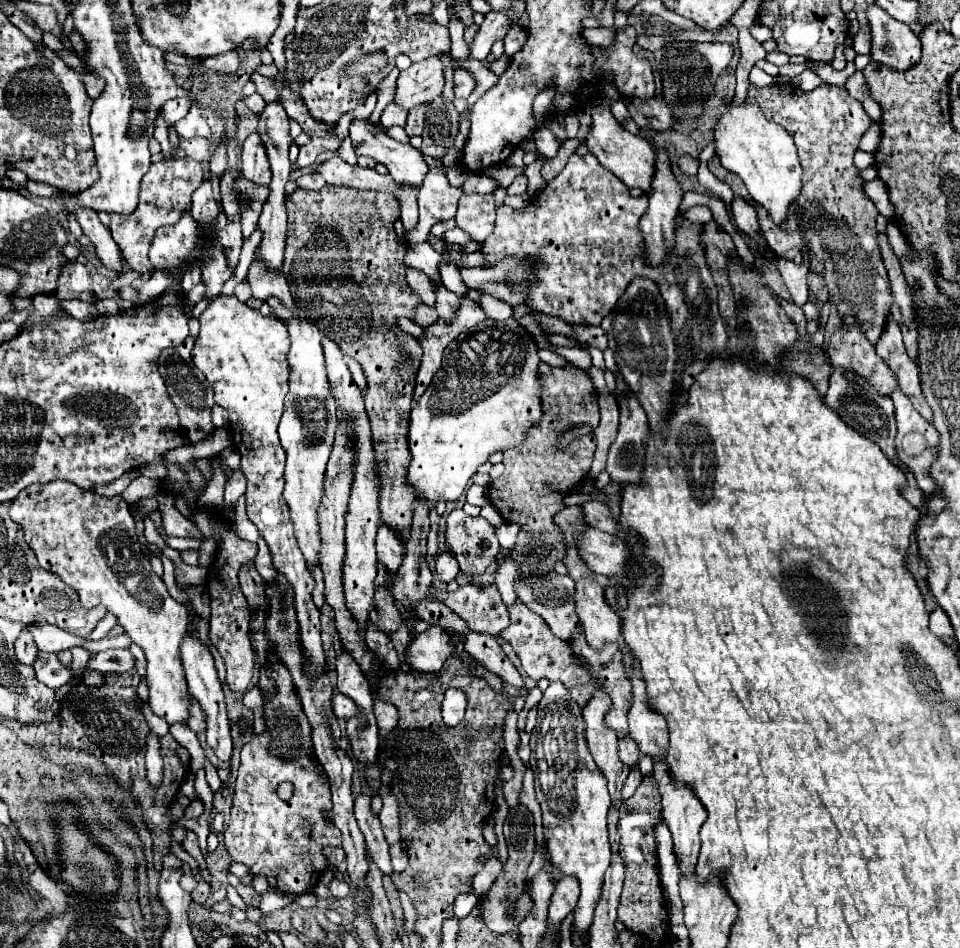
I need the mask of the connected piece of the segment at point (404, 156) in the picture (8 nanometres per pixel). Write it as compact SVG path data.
M363 118L353 120L351 126L349 126L349 138L351 138L353 146L355 146L357 156L369 156L375 162L385 164L395 182L409 182L413 186L421 186L421 182L423 182L425 174L427 174L427 164L423 160L423 154L417 148L409 146L409 144L401 144L401 142L389 138L379 122L373 124L373 122L363 120Z

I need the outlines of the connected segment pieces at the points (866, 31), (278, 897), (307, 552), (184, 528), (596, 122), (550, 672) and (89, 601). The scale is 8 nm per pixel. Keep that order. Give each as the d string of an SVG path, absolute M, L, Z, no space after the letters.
M869 26L859 28L855 42L853 42L853 48L857 54L869 54L869 50L871 50L871 28Z
M269 889L266 893L261 895L260 910L263 915L279 909L284 908L292 903L292 900L283 892L279 890Z
M269 296L267 304L271 306L271 316L279 318L291 338L291 350L287 354L289 364L289 392L285 396L285 412L279 422L279 438L287 456L285 466L285 490L283 496L291 508L291 520L295 524L295 536L299 548L307 562L319 564L319 530L317 530L317 508L323 498L323 478L325 466L333 448L333 438L337 430L337 408L331 398L325 356L321 348L321 332L315 324L307 322L297 308L285 308L277 298Z
M158 492L155 497L159 503L161 518L163 518L163 528L169 536L203 540L203 534L199 532L199 528L177 510L174 504L174 497L171 494Z
M597 100L591 108L591 112L593 112L593 126L591 126L591 132L587 134L587 140L585 140L589 152L597 158L597 162L603 168L607 168L617 178L621 178L629 188L633 186L633 188L643 188L643 192L649 192L651 178L655 172L655 150L653 150L653 146L645 138L633 136L619 126L619 122L613 118L613 114L609 110L607 100Z
M515 602L513 606L509 606L509 618L511 618L511 624L501 632L501 638L519 656L521 666L531 680L541 680L541 678L547 678L549 682L559 680L559 682L563 682L563 686L567 690L571 690L577 684L587 684L591 680L589 672L575 662L575 656L573 656L569 644L563 642L561 638L553 636L553 632L549 632L549 626L541 620L541 616L533 614L529 608Z
M51 480L49 484L33 484L25 488L25 492L19 492L19 496L9 506L9 516L13 518L13 522L21 524L21 530L25 532L25 542L35 552L41 568L57 574L67 586L71 586L79 594L83 608L103 604L119 618L117 624L123 626L133 644L143 648L147 658L145 680L149 686L149 708L159 718L167 720L167 724L187 724L191 694L187 690L179 646L185 638L185 632L189 630L189 614L183 604L177 604L169 596L163 580L151 570L149 560L143 556L141 542L135 530L135 520L123 496L107 498L93 492L81 492L67 480Z

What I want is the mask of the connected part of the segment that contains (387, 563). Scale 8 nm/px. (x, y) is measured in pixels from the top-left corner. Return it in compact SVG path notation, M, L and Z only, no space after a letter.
M383 524L377 532L377 558L379 558L379 564L385 566L391 578L395 578L397 568L401 566L403 550L405 550L403 538Z

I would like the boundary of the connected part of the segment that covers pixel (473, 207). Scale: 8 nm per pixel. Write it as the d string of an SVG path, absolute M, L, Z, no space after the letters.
M493 194L461 196L455 222L465 234L469 234L471 242L483 242L493 232L495 224Z

